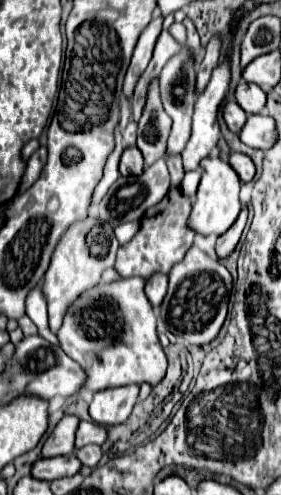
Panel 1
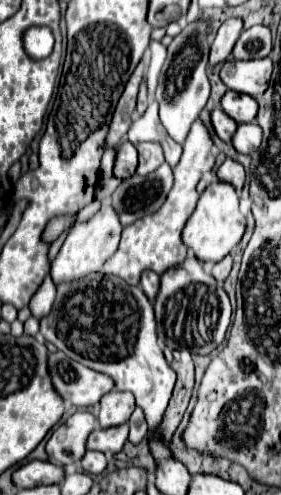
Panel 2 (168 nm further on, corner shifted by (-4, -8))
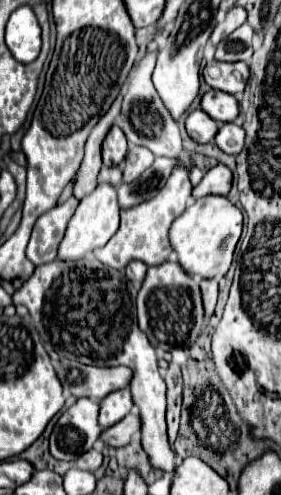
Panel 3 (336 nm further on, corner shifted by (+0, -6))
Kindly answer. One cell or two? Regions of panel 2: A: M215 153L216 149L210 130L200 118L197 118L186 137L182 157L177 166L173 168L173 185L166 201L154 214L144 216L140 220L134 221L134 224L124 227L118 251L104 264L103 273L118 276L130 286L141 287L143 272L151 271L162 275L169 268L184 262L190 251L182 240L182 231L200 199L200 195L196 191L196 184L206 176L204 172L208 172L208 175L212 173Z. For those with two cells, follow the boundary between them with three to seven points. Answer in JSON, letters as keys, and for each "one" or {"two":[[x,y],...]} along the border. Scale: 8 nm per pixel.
{"A":"one"}

